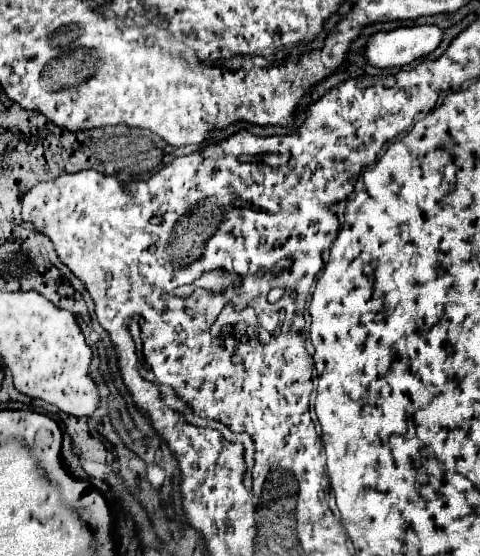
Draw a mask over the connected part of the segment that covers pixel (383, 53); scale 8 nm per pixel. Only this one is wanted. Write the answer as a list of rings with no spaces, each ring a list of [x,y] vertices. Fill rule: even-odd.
[[[404,26],[370,36],[366,60],[378,68],[406,66],[434,52],[442,42],[444,30],[438,26]]]

